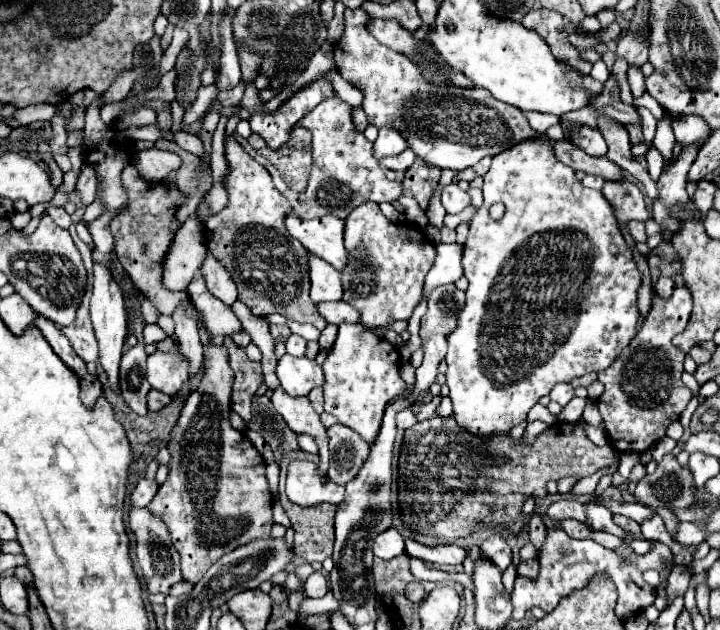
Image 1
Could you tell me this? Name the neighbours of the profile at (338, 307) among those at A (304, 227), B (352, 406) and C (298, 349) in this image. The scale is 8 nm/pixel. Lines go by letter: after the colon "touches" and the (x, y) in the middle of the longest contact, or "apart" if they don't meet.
A: apart
B: touches (348, 322)
C: apart

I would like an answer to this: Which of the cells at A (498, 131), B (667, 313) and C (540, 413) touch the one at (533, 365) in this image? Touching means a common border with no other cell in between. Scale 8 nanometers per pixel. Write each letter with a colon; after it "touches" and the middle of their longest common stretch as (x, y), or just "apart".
A: touches (514, 145)
B: touches (611, 364)
C: touches (529, 410)

